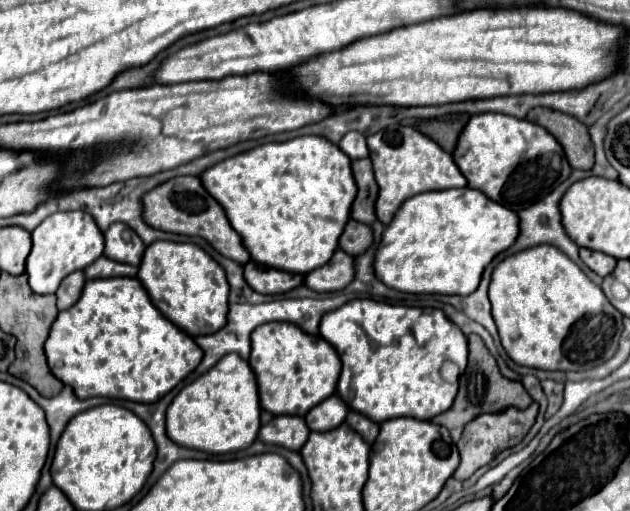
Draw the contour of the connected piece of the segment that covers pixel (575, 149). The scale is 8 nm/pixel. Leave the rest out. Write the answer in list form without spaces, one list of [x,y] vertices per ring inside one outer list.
[[[533,108],[527,114],[529,122],[543,126],[563,146],[571,168],[591,170],[593,168],[593,144],[587,126],[569,114],[561,114],[551,108]]]

